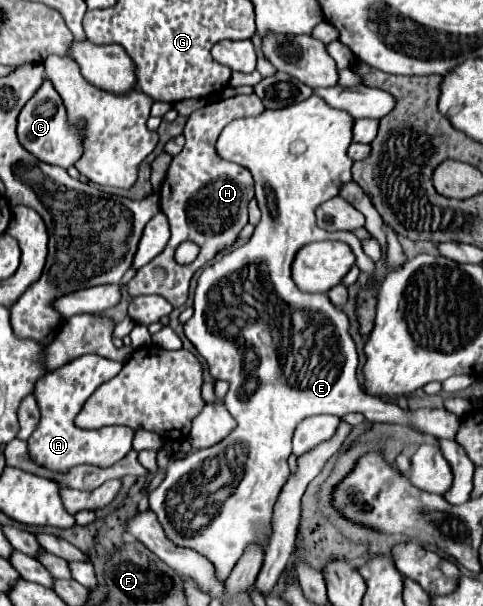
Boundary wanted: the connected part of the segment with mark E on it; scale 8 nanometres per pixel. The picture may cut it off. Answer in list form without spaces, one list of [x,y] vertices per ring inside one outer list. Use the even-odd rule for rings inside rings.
[[[310,96],[298,104],[292,104],[290,108],[264,110],[260,116],[238,118],[222,130],[216,142],[218,156],[250,170],[256,182],[256,200],[262,210],[262,220],[244,246],[228,252],[222,260],[204,268],[194,294],[194,314],[184,324],[184,334],[206,360],[210,376],[230,384],[230,390],[224,396],[224,404],[234,420],[238,420],[238,428],[226,440],[222,440],[222,444],[196,450],[188,454],[186,460],[170,462],[160,486],[150,492],[150,508],[158,516],[158,522],[162,524],[168,540],[204,556],[214,566],[216,578],[220,582],[230,576],[246,546],[268,546],[272,532],[272,508],[286,480],[290,478],[288,456],[292,434],[304,418],[316,414],[334,414],[342,418],[350,412],[358,412],[364,414],[364,418],[370,422],[414,426],[426,434],[434,434],[446,440],[456,440],[460,428],[458,416],[448,410],[424,408],[412,412],[384,402],[382,398],[366,396],[356,380],[358,354],[348,334],[346,314],[334,308],[324,294],[306,294],[294,286],[290,268],[296,252],[302,246],[318,240],[340,240],[350,244],[350,250],[356,256],[356,266],[362,272],[375,275],[375,264],[364,254],[360,240],[348,232],[320,230],[312,212],[312,202],[326,202],[338,196],[344,184],[352,182],[352,160],[346,156],[346,150],[352,142],[352,122],[352,116],[346,116],[346,112],[338,112],[324,104],[324,100],[318,100],[318,96]]]

